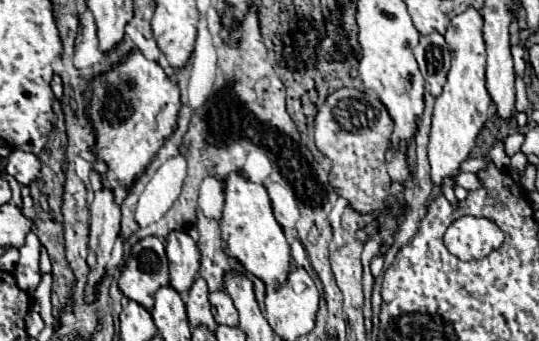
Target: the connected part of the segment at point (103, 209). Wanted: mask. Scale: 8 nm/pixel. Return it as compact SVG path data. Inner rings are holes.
M92 169L90 183L94 189L94 201L90 207L90 241L88 241L88 285L86 303L96 299L96 285L104 277L104 267L110 261L110 251L120 233L120 207L114 201L114 193L104 189L100 173Z

